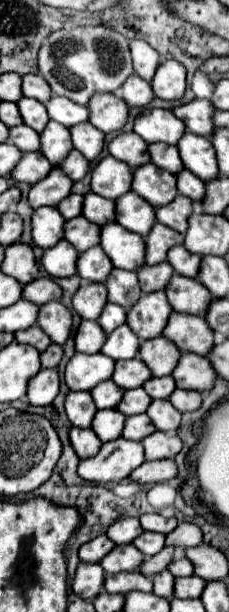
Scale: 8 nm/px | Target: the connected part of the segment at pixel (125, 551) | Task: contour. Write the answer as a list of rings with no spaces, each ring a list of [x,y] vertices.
[[[115,546],[103,560],[101,566],[107,574],[119,574],[119,572],[135,572],[143,564],[145,556],[133,546]]]

